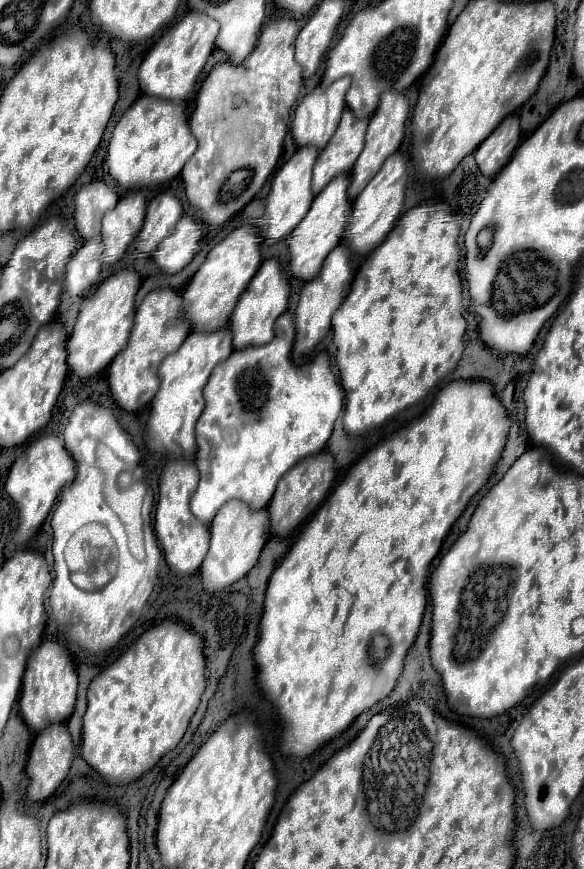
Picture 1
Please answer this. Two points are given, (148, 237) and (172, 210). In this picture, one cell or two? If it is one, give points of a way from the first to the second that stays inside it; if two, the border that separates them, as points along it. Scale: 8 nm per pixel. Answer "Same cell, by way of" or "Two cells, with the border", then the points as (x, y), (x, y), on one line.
Same cell, by way of (162, 224)

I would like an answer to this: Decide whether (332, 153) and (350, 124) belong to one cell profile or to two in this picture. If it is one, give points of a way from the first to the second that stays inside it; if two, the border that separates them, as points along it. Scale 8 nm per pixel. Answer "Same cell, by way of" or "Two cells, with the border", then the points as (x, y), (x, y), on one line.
Same cell, by way of (346, 138)

